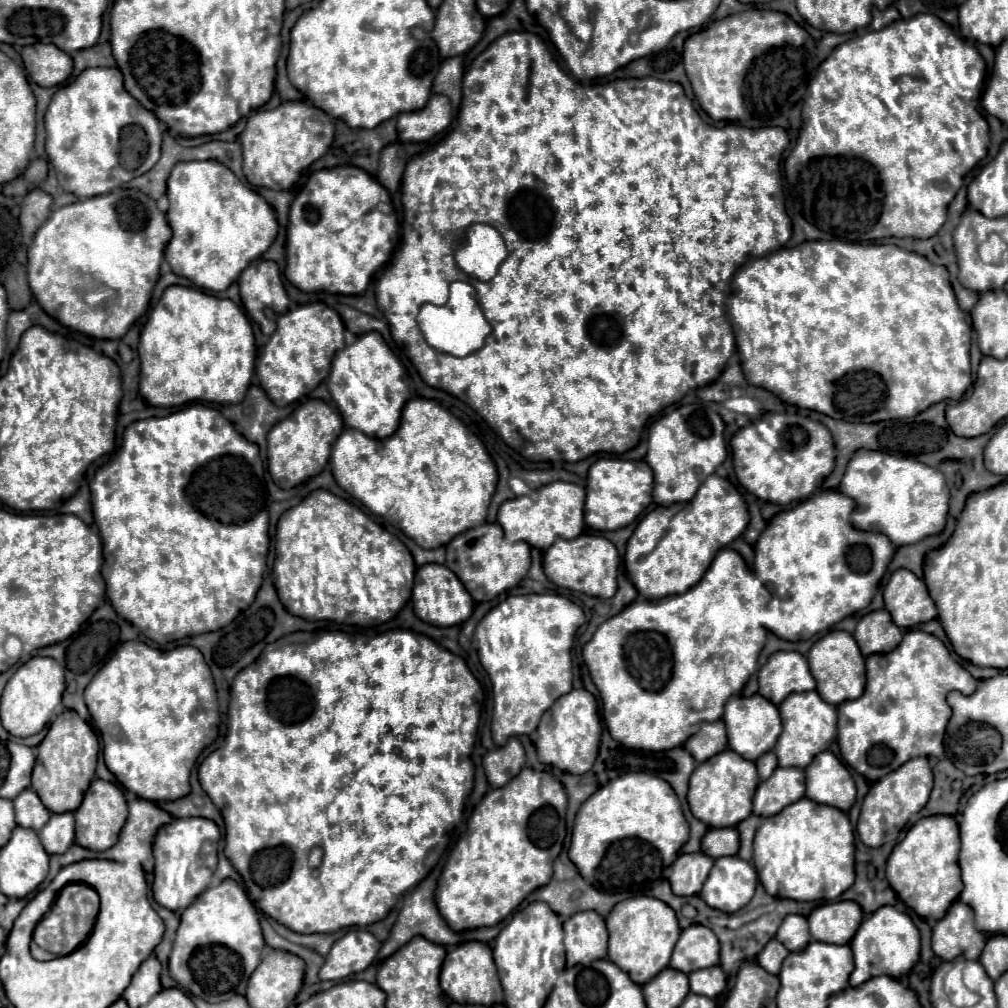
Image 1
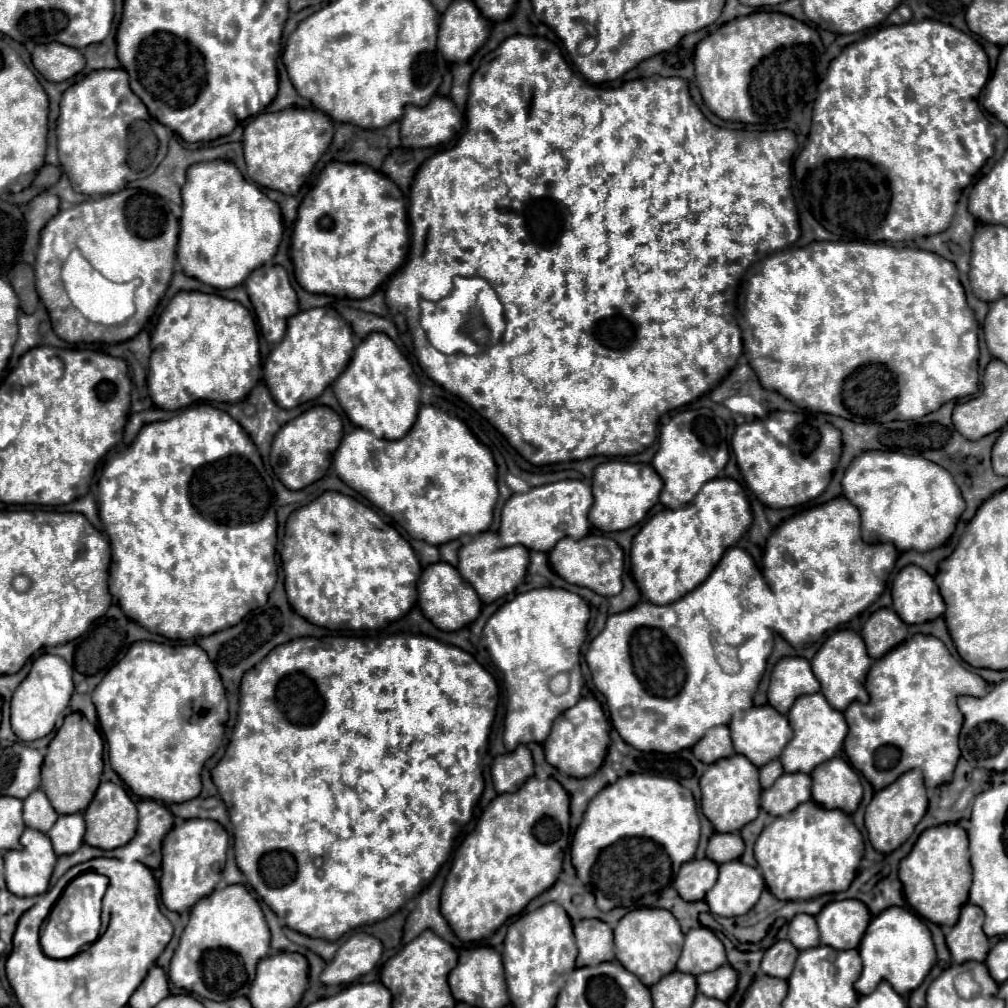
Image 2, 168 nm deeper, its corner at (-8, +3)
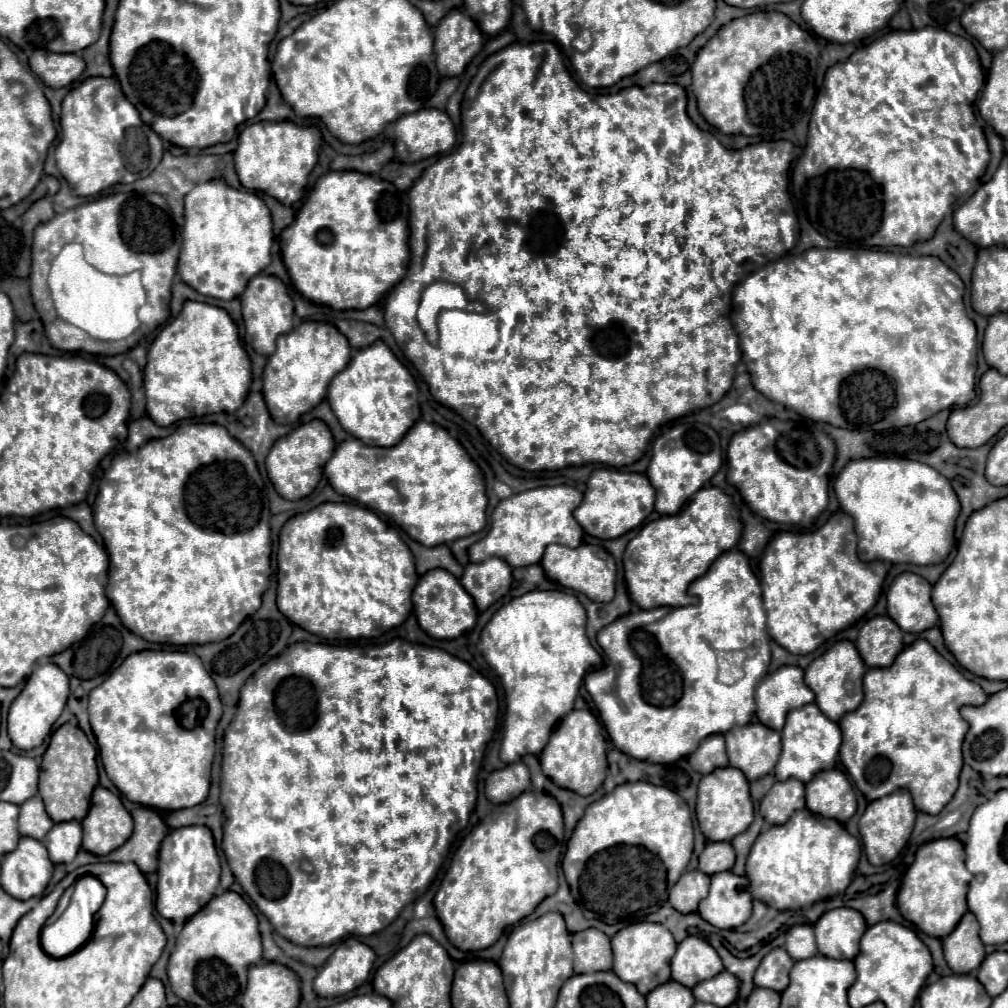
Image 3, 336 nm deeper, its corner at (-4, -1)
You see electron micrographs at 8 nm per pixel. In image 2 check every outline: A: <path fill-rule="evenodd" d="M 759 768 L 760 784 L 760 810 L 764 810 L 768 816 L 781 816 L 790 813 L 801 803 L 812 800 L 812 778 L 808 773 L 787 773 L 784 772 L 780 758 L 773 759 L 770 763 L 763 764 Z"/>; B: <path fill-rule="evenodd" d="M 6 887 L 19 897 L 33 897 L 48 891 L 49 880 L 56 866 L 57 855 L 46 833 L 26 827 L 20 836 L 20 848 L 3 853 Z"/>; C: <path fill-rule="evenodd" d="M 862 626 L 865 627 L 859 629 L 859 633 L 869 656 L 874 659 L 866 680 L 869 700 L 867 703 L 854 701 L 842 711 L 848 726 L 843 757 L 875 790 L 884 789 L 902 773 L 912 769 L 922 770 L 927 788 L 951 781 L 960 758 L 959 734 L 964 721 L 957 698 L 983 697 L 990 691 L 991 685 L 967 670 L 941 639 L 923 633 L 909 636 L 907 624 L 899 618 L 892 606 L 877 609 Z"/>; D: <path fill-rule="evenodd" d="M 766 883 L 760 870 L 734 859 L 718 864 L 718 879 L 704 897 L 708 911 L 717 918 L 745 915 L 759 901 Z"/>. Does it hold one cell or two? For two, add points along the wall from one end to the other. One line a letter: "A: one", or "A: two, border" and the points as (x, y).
A: two, border (784, 772), (767, 788), (762, 789)
B: one
C: two, border (908, 635), (905, 640), (874, 660)
D: one

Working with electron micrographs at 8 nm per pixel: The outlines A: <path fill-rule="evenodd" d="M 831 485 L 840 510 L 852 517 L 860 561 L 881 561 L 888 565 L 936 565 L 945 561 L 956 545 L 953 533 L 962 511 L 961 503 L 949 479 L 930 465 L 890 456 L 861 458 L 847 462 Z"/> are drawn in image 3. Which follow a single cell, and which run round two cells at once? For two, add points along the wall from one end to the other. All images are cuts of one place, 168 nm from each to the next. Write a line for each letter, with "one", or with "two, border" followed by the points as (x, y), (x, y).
A: one

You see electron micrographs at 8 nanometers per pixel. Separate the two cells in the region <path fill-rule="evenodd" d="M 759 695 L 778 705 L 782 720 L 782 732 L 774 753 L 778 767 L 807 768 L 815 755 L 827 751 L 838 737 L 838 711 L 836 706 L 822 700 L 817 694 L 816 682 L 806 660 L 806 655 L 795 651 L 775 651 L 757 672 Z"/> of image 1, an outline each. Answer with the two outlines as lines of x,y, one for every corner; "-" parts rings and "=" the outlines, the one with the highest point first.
775,651
757,672
759,695
775,705
781,704
788,694
816,691
816,682
806,655
795,651
=
817,691
788,694
778,705
778,709
782,720
782,732
774,749
778,767
807,768
815,755
827,751
832,741
838,737
836,706
822,700

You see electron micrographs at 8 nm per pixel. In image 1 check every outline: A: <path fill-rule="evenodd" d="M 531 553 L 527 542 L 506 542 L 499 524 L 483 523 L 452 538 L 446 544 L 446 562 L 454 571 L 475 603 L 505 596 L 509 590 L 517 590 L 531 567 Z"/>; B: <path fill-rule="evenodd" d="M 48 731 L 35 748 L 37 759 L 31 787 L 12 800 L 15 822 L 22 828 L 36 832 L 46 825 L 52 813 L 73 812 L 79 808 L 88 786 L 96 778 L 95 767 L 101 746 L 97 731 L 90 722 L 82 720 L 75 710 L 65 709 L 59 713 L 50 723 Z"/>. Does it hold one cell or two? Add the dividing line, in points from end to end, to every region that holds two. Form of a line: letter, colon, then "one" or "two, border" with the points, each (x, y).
A: one
B: two, border (31, 787), (40, 801), (52, 812)

